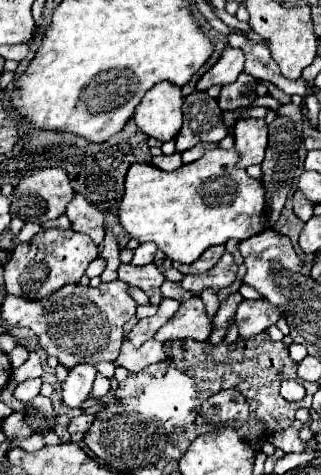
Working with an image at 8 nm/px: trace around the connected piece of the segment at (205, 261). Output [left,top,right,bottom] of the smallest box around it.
[174,246,224,274]

